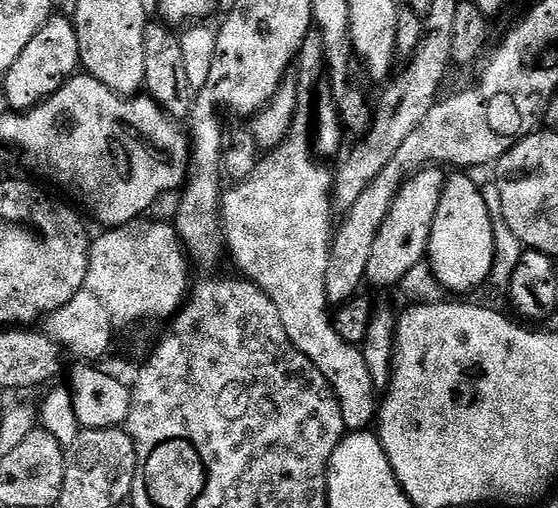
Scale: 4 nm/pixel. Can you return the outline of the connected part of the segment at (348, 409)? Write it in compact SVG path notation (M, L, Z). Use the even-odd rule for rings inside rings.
M317 30L304 38L302 48L296 57L296 72L298 68L298 84L296 91L298 101L294 110L294 117L290 123L288 134L279 148L269 149L259 159L256 170L247 180L227 187L222 193L222 235L226 237L226 252L234 259L247 280L251 280L276 306L280 314L280 322L284 322L284 330L288 330L288 338L292 338L292 346L300 350L328 378L336 398L340 402L340 414L344 414L347 429L366 430L375 423L376 413L380 408L380 400L374 391L374 383L368 375L368 365L364 362L361 347L344 342L332 323L332 312L326 298L326 275L330 261L330 242L332 239L332 209L330 194L332 191L332 172L325 168L312 147L312 125L316 115L315 89L324 80L324 42L322 34Z

